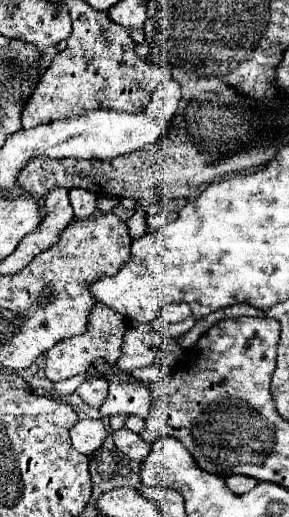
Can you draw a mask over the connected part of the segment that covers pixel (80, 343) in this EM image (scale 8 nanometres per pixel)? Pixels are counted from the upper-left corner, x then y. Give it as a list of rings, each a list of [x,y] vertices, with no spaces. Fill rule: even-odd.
[[[99,304],[99,314],[91,314],[87,330],[81,336],[73,336],[63,340],[63,344],[53,346],[47,352],[47,360],[45,360],[45,376],[51,382],[59,382],[59,380],[67,380],[71,376],[83,374],[89,366],[93,366],[97,360],[103,360],[107,364],[115,364],[121,356],[121,344],[123,344],[123,336],[129,330],[131,322],[119,314],[117,310]]]

